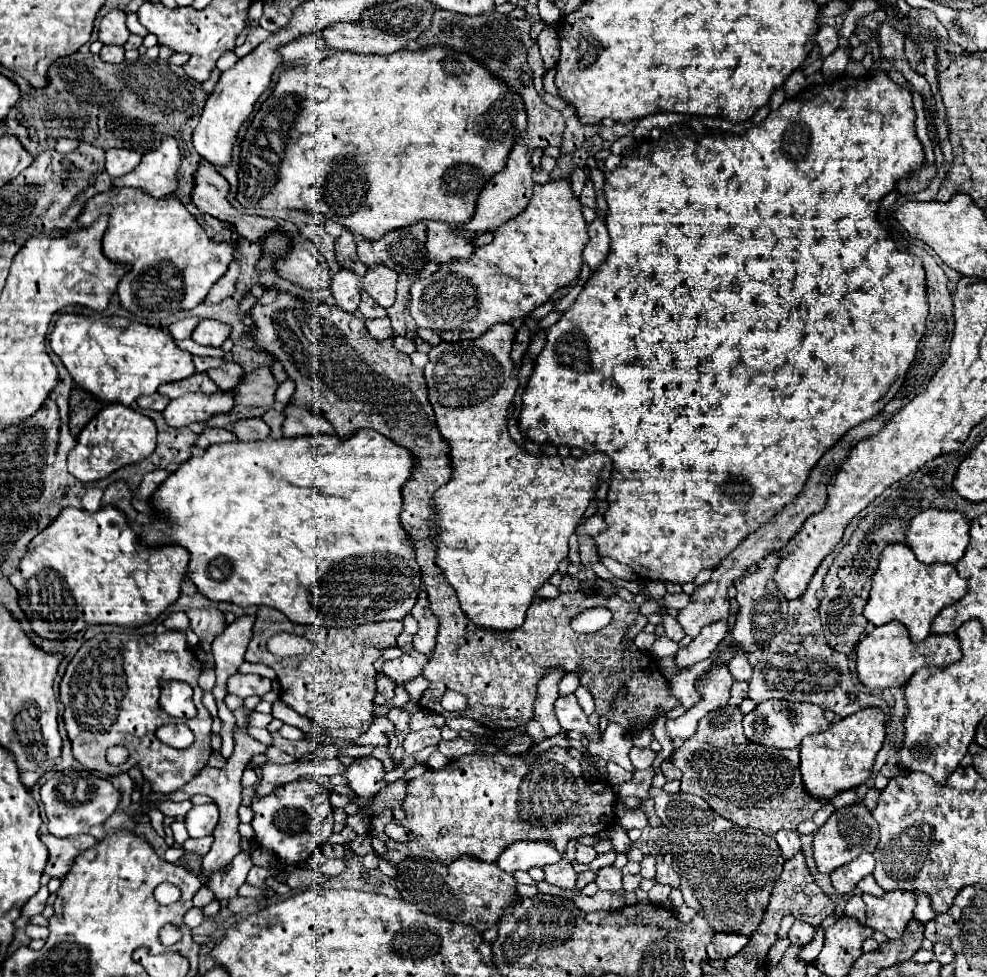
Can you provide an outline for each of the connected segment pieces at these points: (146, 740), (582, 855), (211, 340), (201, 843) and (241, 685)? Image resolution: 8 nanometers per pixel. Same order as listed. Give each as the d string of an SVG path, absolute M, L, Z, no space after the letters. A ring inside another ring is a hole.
M167 630L163 634L147 634L147 636L131 636L131 634L117 634L117 632L101 632L91 640L85 640L85 644L79 648L71 664L67 666L67 672L61 680L61 704L65 706L65 728L71 738L73 756L87 766L89 770L101 770L109 776L119 774L121 770L127 772L133 766L139 766L143 776L151 782L153 792L175 792L183 784L187 784L195 774L199 774L211 756L211 716L207 708L201 704L203 690L197 684L197 678L201 674L201 662L197 660L193 648L187 642L187 636L183 630ZM159 680L183 680L195 690L195 706L197 716L191 720L177 720L169 714L163 714L159 708ZM163 724L187 724L191 732L195 734L195 742L189 748L177 750L161 740L157 740L155 730ZM111 746L125 746L129 752L129 758L123 766L111 766L107 762L107 748Z
M577 844L577 852L575 852L575 860L577 862L583 862L583 864L589 864L593 862L597 856L595 848L593 846L583 846L583 844Z
M201 320L197 328L193 330L193 340L203 346L221 346L231 334L231 326L225 326L225 322L213 322L213 320Z
M207 836L207 838L189 838L183 843L183 850L197 852L197 854L205 856L209 852L211 844L213 844L213 836Z
M233 674L227 680L227 692L239 698L265 696L267 692L271 692L271 680L257 674Z

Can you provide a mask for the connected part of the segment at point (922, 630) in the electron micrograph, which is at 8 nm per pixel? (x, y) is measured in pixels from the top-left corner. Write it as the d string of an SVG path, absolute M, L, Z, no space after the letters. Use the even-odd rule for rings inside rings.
M895 542L889 544L879 558L879 568L873 576L869 602L865 604L863 616L875 626L887 624L891 620L899 620L909 628L911 640L921 642L931 634L931 624L935 616L945 606L961 600L965 594L967 594L967 580L957 574L955 566L939 564L939 562L933 566L925 566L917 562L909 546L905 546L903 542Z

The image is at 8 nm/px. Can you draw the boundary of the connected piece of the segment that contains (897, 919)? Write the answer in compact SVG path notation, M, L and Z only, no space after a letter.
M895 890L885 892L885 896L875 898L871 894L861 896L867 906L867 926L883 932L891 940L899 940L907 922L913 918L915 892Z

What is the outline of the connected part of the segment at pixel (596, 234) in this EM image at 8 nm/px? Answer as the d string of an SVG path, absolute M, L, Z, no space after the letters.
M597 216L595 222L589 224L589 244L583 250L583 260L587 262L591 272L605 262L607 252L609 252L609 234L603 218Z

